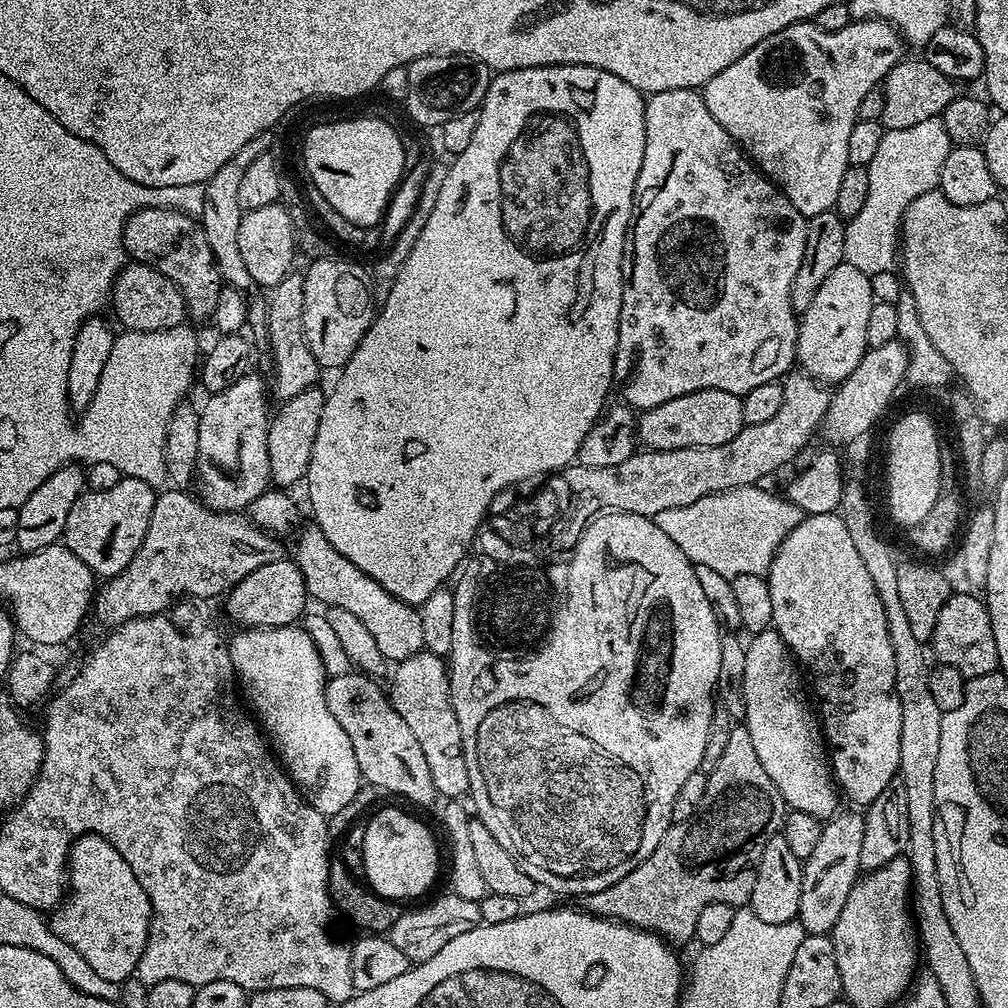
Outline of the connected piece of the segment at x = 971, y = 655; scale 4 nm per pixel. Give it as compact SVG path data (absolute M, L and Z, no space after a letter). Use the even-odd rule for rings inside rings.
M971 591L959 592L948 597L948 603L942 606L938 614L938 622L930 641L930 652L939 663L954 666L954 670L958 670L966 678L985 676L997 671L1000 666L988 606L981 597L979 600L978 597L971 596L976 595Z

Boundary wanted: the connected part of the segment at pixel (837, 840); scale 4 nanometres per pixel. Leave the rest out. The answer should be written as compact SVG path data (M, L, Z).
M837 811L821 827L820 837L814 846L810 858L803 861L802 902L798 902L798 919L805 933L810 936L827 936L850 898L850 890L856 885L861 875L860 859L862 858L862 834L864 817L859 811Z

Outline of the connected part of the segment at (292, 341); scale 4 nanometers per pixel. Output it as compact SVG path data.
M293 270L288 273L286 278L282 278L282 282L278 282L272 289L267 293L266 303L268 306L268 341L272 347L270 353L270 359L272 359L272 372L276 377L270 380L270 392L273 397L277 396L277 401L283 402L294 398L294 394L302 394L302 390L313 387L319 381L322 375L322 369L318 361L314 358L314 354L310 354L310 346L306 342L306 334L304 333L304 303L306 302L306 290L304 289L304 272L300 270Z

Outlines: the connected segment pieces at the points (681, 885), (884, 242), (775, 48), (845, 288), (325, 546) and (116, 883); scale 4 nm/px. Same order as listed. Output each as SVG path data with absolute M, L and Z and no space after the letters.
M733 726L722 758L713 772L708 774L706 794L700 809L688 820L669 824L662 842L658 842L650 858L630 870L630 874L626 874L626 878L614 886L583 897L583 907L597 916L607 916L622 924L633 924L636 928L663 936L673 946L681 946L695 937L698 914L702 914L706 906L714 902L744 906L751 901L762 850L766 842L770 842L770 838L781 831L785 815L786 805L782 794L778 794L774 782L770 782L770 774L766 774L766 769L762 767L754 750L753 739L750 738L750 730L745 726Z
M943 119L918 122L918 126L906 126L906 130L887 130L882 146L866 166L870 178L870 194L862 210L854 214L844 225L844 246L850 250L853 261L893 260L900 246L900 224L904 221L910 202L927 192L935 192L940 186L942 162L953 150L953 143L946 134Z
M853 20L842 30L834 30L833 32L822 30L814 22L791 24L778 30L778 34L770 34L770 38L758 42L758 46L754 46L749 52L742 54L742 58L738 58L738 62L726 66L726 70L722 70L722 74L714 74L714 78L710 78L710 82L705 84L702 89L706 110L710 110L710 114L714 114L714 122L718 122L718 126L722 126L722 130L729 132L732 139L743 147L752 163L765 176L775 181L786 198L790 198L794 210L798 210L805 218L814 214L830 212L836 207L838 186L842 182L842 174L846 174L846 170L850 167L846 149L850 143L850 130L854 130L856 121L860 119L862 98L866 98L866 94L870 90L877 88L883 81L884 75L902 59L905 55L904 48L906 49L904 37L900 35L900 31L894 25L886 20Z
M845 262L834 266L834 271L822 282L814 302L806 306L798 320L798 338L796 339L796 358L799 367L807 375L828 386L839 385L850 374L854 366L862 362L868 351L866 325L870 319L870 310L874 303L870 290L870 275L863 272L856 262Z
M315 522L308 525L296 536L296 549L290 552L291 559L302 570L306 590L313 601L320 606L342 608L355 614L370 630L374 642L378 642L378 650L382 650L385 661L399 662L418 654L424 648L422 638L422 618L419 611L413 605L398 599L390 594L370 574L366 574L350 562L350 558L344 558L322 534L322 530Z
M79 836L68 853L66 895L50 916L54 934L62 942L70 942L106 982L120 985L136 975L142 950L146 950L151 921L150 898L142 890L142 882L134 878L130 862L106 838Z

